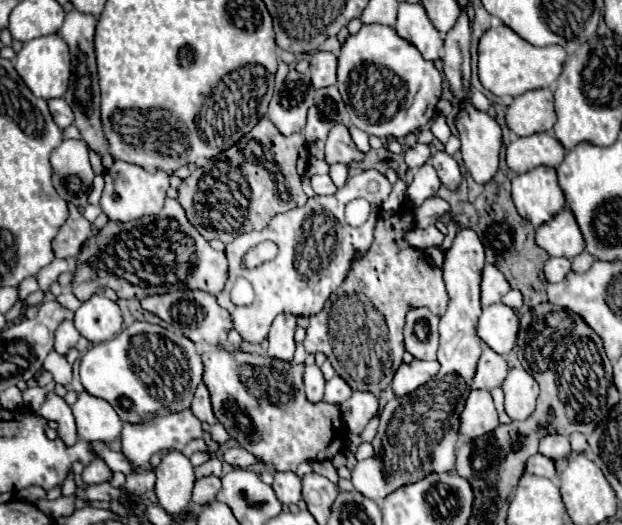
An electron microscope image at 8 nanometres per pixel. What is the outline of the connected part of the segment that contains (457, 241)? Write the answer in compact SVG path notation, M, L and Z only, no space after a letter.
M464 228L456 234L452 248L444 256L442 272L448 292L448 308L440 316L438 374L404 398L390 400L382 414L376 438L372 440L374 458L358 462L352 470L354 488L374 502L386 498L400 486L418 482L432 472L454 472L456 442L460 438L460 410L472 390L476 362L482 352L482 340L476 334L480 316L480 280L484 266L484 248L476 232Z

